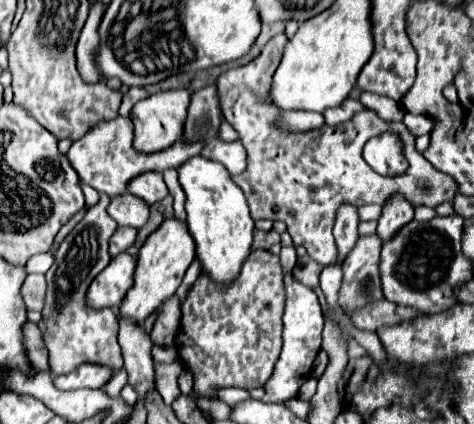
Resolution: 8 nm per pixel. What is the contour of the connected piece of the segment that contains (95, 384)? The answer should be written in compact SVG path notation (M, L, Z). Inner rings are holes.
M81 364L77 370L57 376L53 380L55 388L59 390L81 390L81 388L101 388L109 378L111 378L113 370L111 368L103 368L97 364Z

